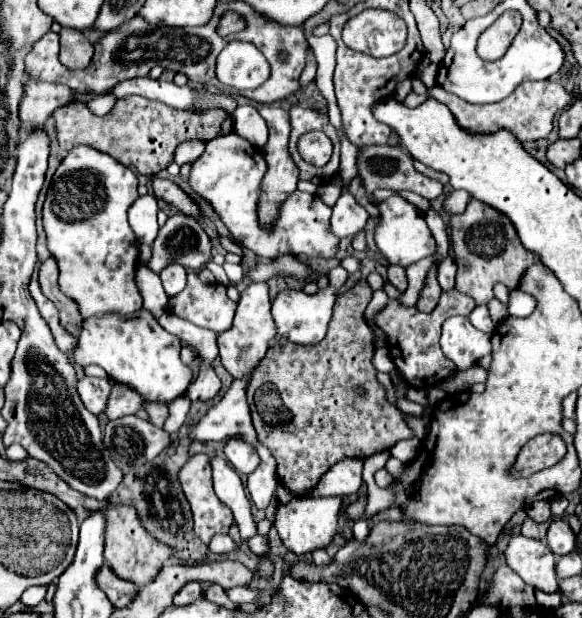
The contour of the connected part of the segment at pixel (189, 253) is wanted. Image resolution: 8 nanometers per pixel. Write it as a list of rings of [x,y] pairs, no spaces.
[[[178,212],[172,218],[168,218],[166,224],[160,228],[152,244],[152,258],[146,262],[146,266],[156,274],[160,274],[160,270],[166,268],[168,264],[180,264],[186,270],[200,270],[210,260],[210,250],[212,250],[210,236],[204,232],[204,228],[192,216]]]

